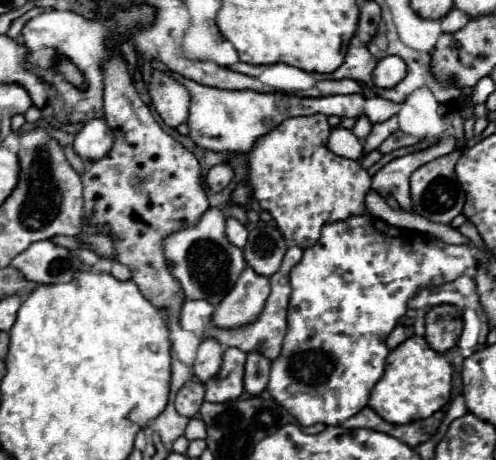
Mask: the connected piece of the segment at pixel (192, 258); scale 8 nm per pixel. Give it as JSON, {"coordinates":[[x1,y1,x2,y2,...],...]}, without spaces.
{"coordinates":[[209,208,197,224,175,230,163,238,163,254,173,278,179,282,187,300,207,300,219,306,227,292,235,286,247,262,243,250,233,246,225,236,225,216,219,208]]}

